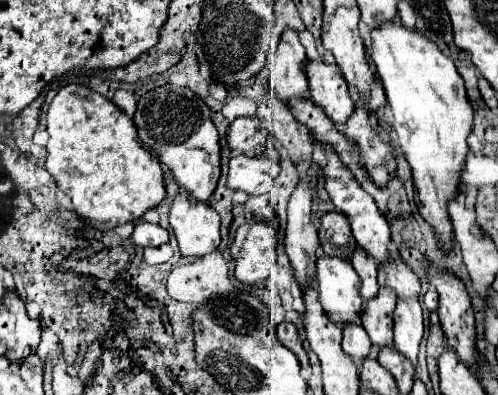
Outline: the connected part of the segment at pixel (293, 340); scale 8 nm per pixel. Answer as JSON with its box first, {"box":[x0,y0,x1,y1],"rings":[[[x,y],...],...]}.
{"box":[277,321,309,367],"rings":[[[283,321],[283,323],[277,325],[277,333],[279,333],[279,341],[297,355],[301,367],[309,367],[309,359],[307,359],[307,353],[305,353],[305,349],[303,349],[303,343],[301,343],[301,339],[299,339],[297,327],[295,327],[293,323]]]}

